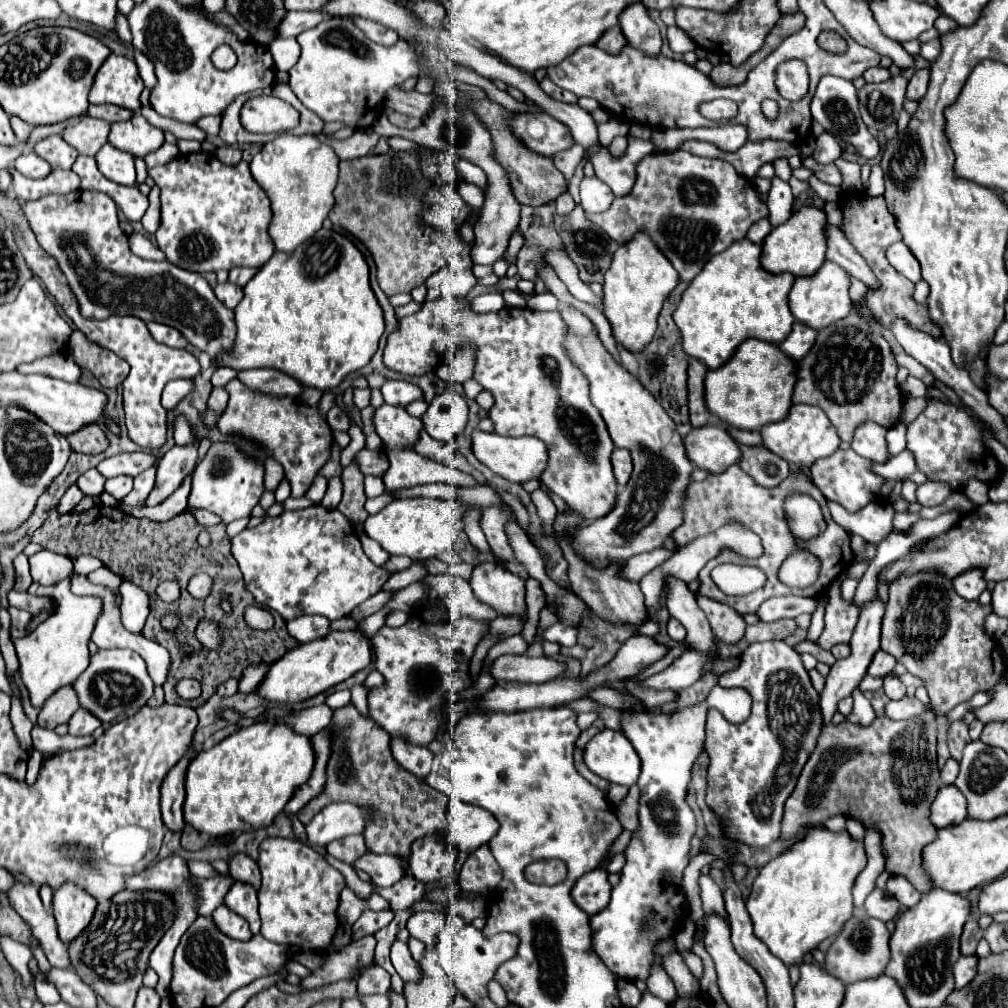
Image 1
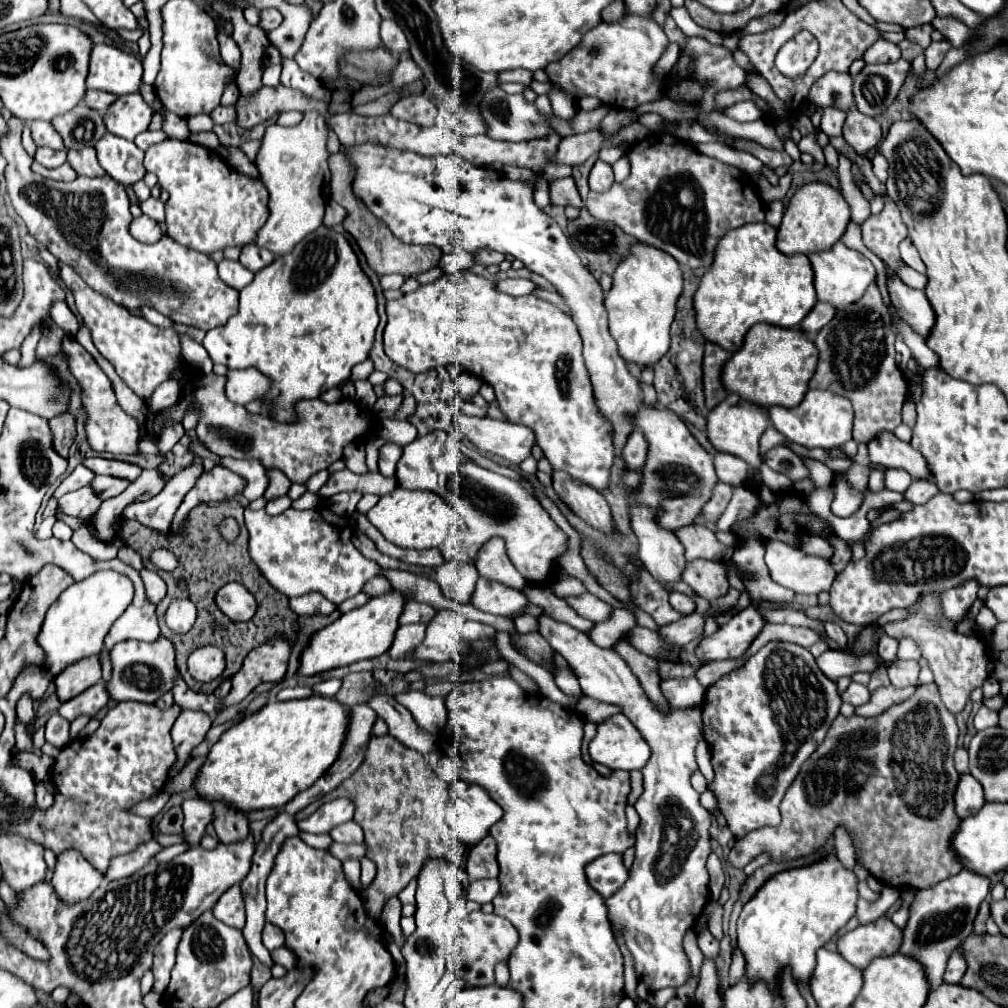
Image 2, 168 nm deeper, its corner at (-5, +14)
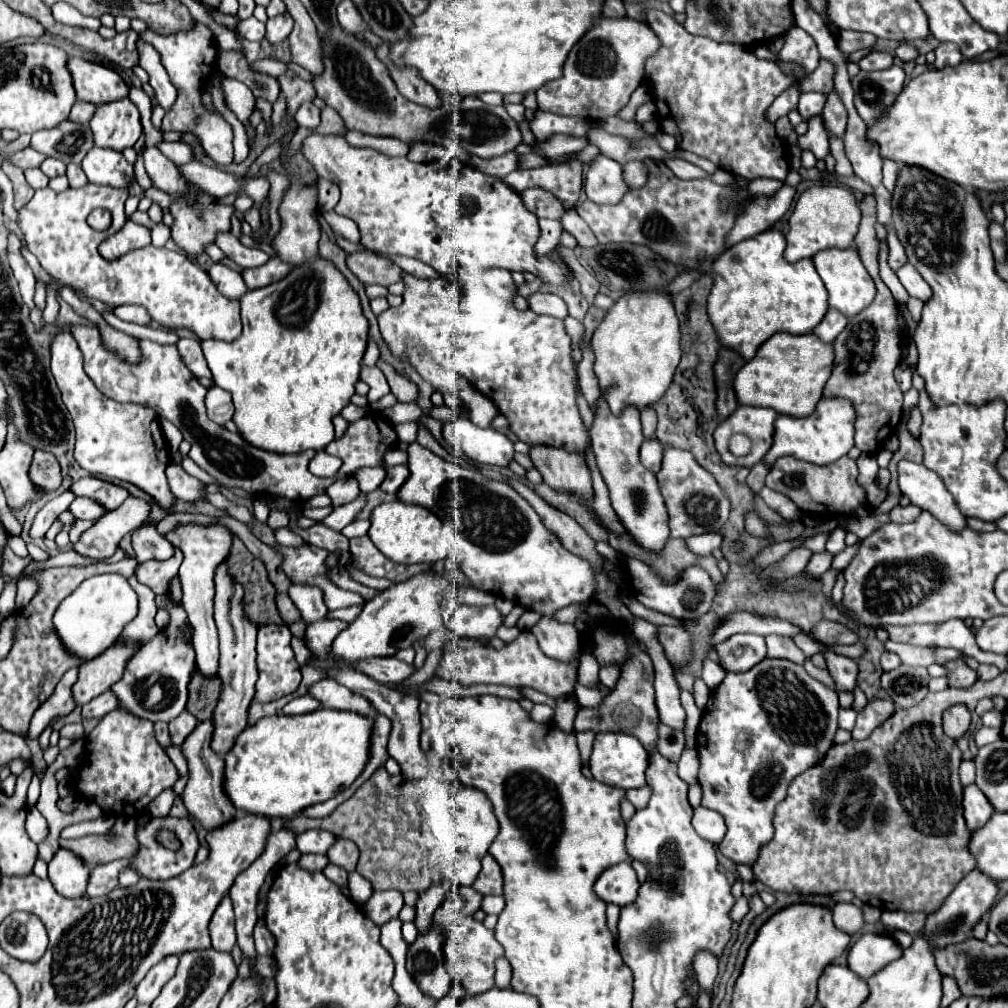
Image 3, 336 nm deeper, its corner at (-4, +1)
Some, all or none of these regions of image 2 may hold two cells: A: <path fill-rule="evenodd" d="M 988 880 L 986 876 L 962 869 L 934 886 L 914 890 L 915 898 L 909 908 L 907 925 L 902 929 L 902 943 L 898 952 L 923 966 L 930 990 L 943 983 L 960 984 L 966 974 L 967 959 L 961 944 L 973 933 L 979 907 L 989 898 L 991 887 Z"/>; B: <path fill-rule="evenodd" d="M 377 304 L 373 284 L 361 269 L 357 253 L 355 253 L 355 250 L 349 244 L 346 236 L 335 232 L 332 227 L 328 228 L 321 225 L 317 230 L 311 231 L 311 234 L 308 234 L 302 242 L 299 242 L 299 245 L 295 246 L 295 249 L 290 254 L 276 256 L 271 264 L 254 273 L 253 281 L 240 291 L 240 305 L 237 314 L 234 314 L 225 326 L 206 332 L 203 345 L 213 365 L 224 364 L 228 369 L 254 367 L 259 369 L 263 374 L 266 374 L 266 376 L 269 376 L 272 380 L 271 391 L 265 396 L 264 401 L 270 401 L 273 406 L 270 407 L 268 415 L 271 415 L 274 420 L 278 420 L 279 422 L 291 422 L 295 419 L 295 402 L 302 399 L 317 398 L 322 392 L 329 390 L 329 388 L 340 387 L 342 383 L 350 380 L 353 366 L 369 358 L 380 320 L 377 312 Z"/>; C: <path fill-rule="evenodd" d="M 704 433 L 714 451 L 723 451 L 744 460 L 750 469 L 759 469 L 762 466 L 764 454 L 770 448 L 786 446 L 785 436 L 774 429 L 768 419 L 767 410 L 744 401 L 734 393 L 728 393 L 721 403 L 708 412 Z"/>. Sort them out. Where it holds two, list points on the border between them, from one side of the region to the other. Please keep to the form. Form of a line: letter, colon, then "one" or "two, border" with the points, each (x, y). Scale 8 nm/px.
A: two, border (960, 947), (948, 957), (946, 970), (943, 974), (944, 982)
B: one
C: two, border (769, 422), (759, 438), (759, 454), (762, 457)

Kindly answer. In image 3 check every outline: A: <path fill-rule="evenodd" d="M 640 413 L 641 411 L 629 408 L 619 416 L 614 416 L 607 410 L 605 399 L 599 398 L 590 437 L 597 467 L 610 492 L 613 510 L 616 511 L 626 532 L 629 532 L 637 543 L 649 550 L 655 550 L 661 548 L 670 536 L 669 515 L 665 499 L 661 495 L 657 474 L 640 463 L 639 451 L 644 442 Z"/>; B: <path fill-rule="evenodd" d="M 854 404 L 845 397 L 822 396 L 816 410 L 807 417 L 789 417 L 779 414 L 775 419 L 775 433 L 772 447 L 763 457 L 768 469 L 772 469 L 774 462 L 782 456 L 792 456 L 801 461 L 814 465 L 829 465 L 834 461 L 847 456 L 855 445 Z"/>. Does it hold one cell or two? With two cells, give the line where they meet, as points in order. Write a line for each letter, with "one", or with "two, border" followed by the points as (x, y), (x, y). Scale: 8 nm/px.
A: one
B: one

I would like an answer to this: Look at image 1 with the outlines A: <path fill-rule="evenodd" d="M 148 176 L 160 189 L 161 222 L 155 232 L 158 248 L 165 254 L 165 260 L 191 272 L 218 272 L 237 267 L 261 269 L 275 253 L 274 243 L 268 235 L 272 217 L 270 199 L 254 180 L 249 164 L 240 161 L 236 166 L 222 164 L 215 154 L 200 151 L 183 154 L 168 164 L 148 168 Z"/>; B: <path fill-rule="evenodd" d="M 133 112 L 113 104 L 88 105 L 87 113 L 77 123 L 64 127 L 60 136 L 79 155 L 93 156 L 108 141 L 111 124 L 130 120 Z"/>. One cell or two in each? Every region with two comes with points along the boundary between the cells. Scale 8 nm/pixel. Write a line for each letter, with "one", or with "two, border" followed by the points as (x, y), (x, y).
A: one
B: two, border (85, 114), (90, 117), (103, 119), (110, 125)

